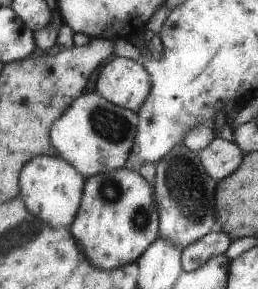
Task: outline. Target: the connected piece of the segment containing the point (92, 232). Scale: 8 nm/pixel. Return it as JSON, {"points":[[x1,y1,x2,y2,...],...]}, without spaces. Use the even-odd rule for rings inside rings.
{"points":[[123,166,85,179,81,206,69,229,78,243,82,243,80,247,86,249,86,257,90,257,94,265,117,269,137,262,153,245,158,233,158,209,154,185,138,171]]}

